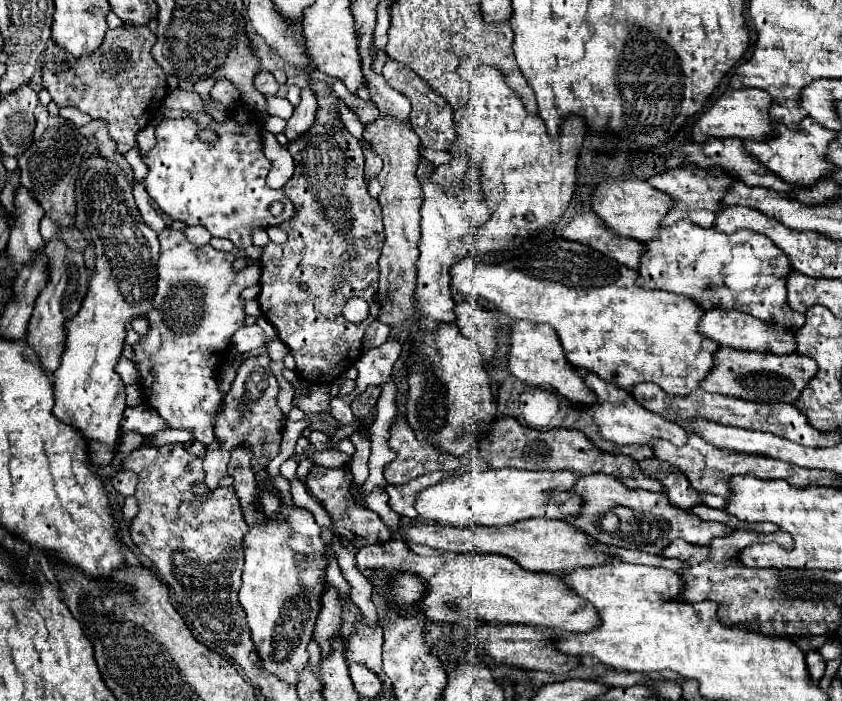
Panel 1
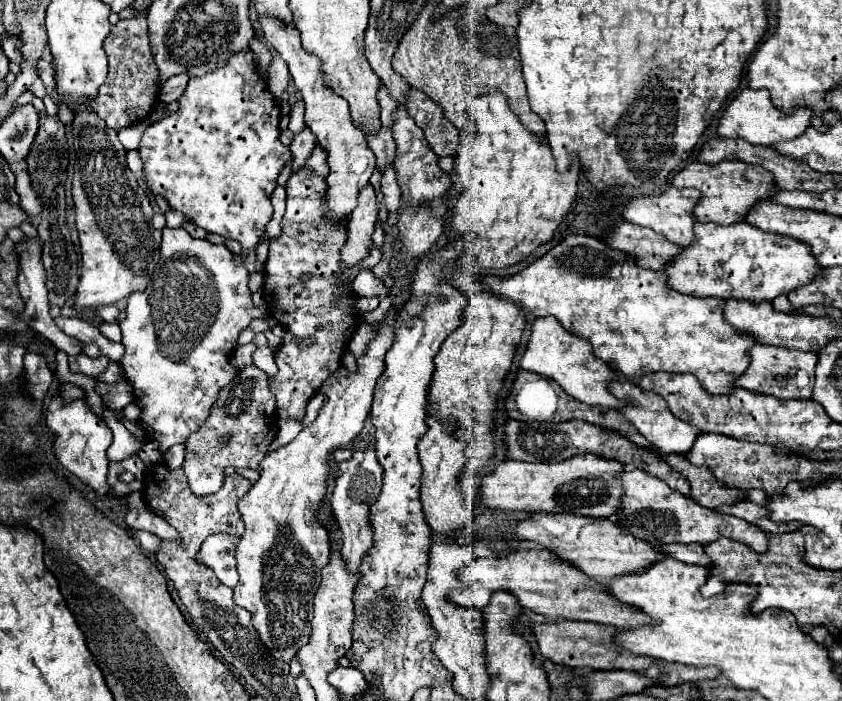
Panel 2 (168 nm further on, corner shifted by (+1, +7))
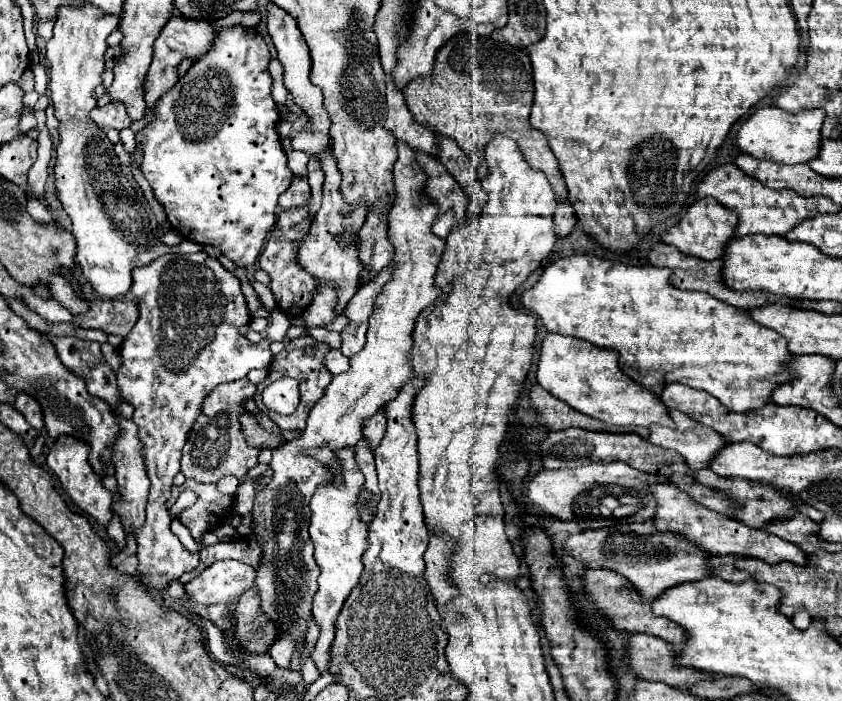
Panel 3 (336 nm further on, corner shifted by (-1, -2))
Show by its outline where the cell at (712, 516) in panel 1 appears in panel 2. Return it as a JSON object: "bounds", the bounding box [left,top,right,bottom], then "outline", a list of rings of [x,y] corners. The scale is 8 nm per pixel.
{"bounds":[717,500,795,534],"outline":[[[743,500],[743,502],[737,502],[733,506],[721,506],[717,508],[719,512],[723,514],[731,514],[731,516],[737,516],[737,518],[743,518],[755,526],[759,526],[761,530],[765,532],[771,532],[771,534],[785,534],[785,532],[791,532],[795,528],[791,528],[791,524],[787,522],[773,522],[767,514],[767,508],[765,506],[759,506],[755,502],[749,502],[749,500]]]}

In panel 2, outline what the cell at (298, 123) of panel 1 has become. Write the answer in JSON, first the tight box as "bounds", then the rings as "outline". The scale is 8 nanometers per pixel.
{"bounds":[289,130,315,172],"outline":[[[303,130],[301,134],[295,134],[293,138],[293,144],[289,146],[289,150],[293,152],[293,162],[291,162],[291,170],[297,172],[299,168],[305,166],[305,162],[309,160],[309,154],[313,152],[315,148],[315,136],[311,134],[311,130]]]}

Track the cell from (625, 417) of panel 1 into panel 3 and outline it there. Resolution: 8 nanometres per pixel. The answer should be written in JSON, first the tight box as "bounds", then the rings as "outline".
{"bounds":[649,409,725,471],"outline":[[[671,409],[669,415],[677,427],[671,429],[661,425],[651,425],[649,441],[683,455],[689,469],[693,471],[705,469],[707,463],[713,459],[715,451],[719,451],[719,447],[723,447],[725,441],[719,439],[719,435],[711,431],[711,427],[703,427],[701,423],[695,423],[681,411]]]}

